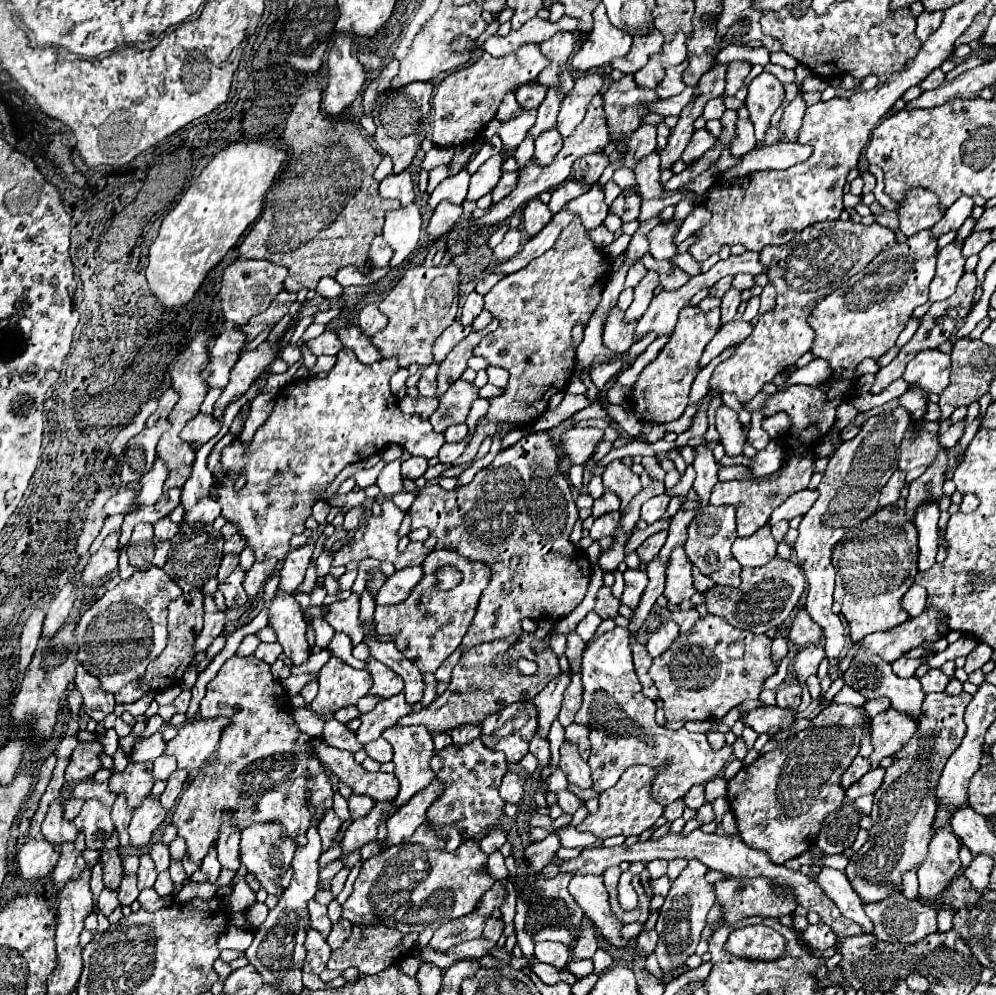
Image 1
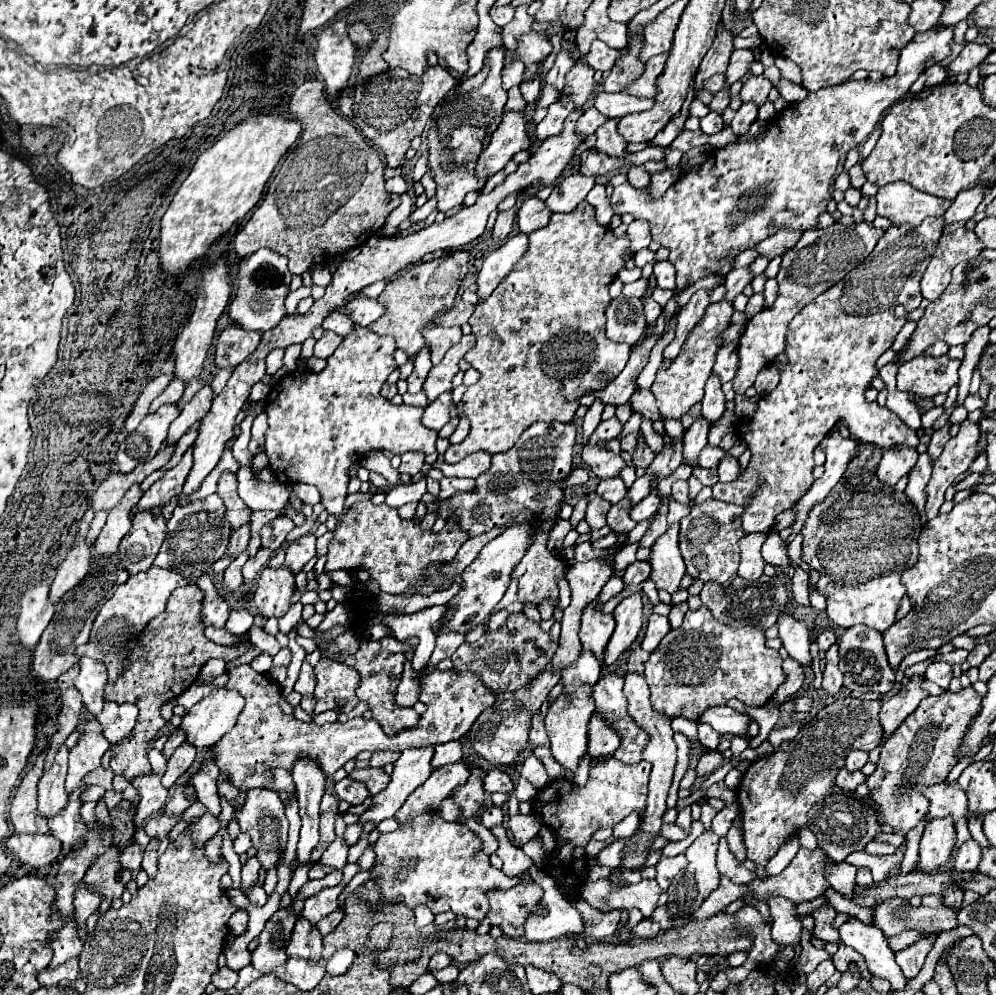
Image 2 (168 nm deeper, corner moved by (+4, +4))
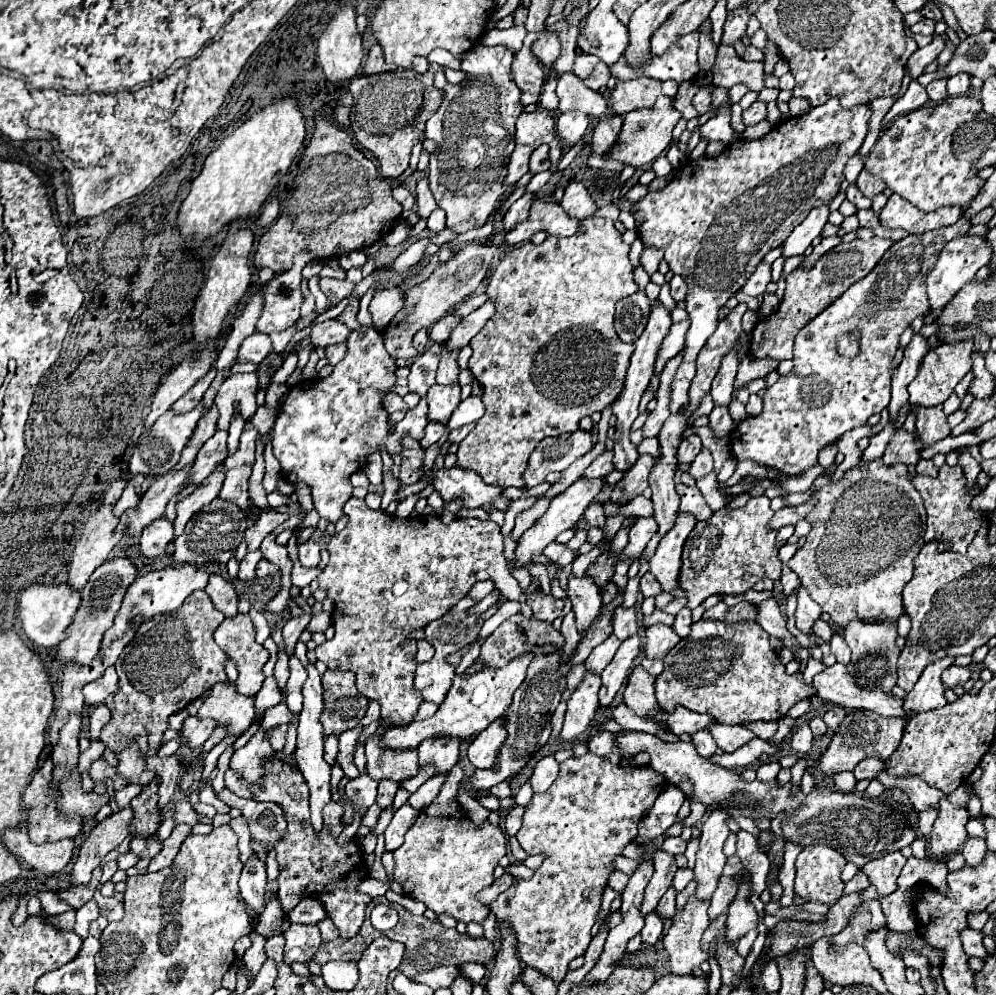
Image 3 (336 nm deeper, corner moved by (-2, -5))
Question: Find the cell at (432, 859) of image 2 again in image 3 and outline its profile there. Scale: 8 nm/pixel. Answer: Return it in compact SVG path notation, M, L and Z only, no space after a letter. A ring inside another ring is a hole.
M455 764L441 786L433 804L417 817L415 824L405 834L405 842L397 848L393 878L401 884L403 894L421 900L429 910L437 914L451 914L453 918L469 922L485 922L489 908L477 898L479 890L491 886L497 860L507 854L507 842L499 826L485 822L477 828L467 814L461 814L457 804L457 790L463 780L463 768ZM435 818L459 818L461 822L441 822Z

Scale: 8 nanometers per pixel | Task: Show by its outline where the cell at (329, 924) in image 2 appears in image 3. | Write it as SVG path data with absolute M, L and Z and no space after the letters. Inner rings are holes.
M329 918L321 920L317 926L321 930L321 940L323 942L331 942L331 940L337 940L339 938L339 930L337 930L337 926Z

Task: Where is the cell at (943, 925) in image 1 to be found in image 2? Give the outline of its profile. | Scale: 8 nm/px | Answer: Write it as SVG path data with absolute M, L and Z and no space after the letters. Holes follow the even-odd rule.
M933 933L928 938L918 941L913 947L907 947L907 949L903 949L903 951L899 951L895 955L897 957L897 965L901 967L901 971L903 971L903 975L907 979L913 979L921 971L923 961L925 961L927 953L931 951L937 935L937 933Z

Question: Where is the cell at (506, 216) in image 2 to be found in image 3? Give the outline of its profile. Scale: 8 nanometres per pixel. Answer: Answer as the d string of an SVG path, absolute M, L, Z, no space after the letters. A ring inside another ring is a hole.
M523 194L505 214L503 218L503 228L505 232L511 232L519 222L523 222L529 216L529 208L533 204L533 194Z

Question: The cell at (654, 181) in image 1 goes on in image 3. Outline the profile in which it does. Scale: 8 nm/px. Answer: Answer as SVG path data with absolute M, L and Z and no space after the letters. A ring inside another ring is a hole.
M611 116L597 124L597 128L593 132L593 140L591 140L591 148L597 156L607 158L607 154L611 152L611 146L615 146L621 124L623 124L623 118L619 118L619 116Z

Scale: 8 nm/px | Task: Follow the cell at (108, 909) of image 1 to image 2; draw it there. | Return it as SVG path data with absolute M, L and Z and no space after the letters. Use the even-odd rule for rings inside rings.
M111 847L107 853L99 855L95 865L85 873L85 883L97 895L105 895L107 899L121 897L127 881L131 881L131 871L125 869L119 861L121 851Z

